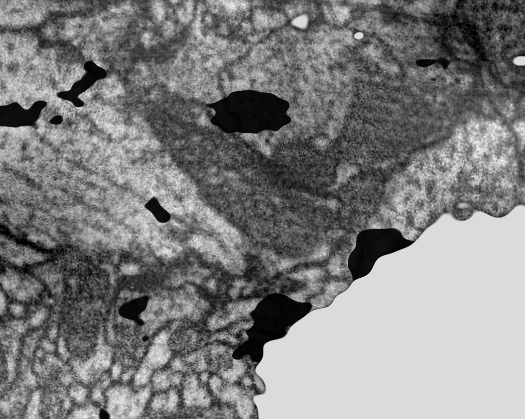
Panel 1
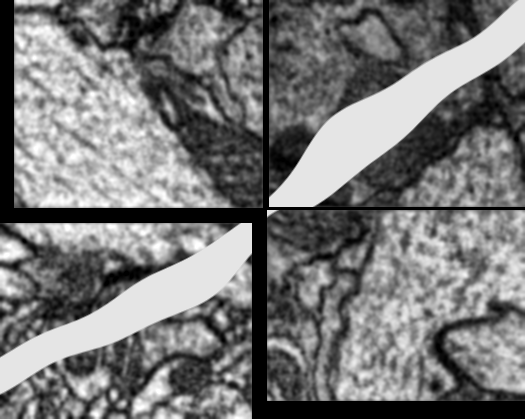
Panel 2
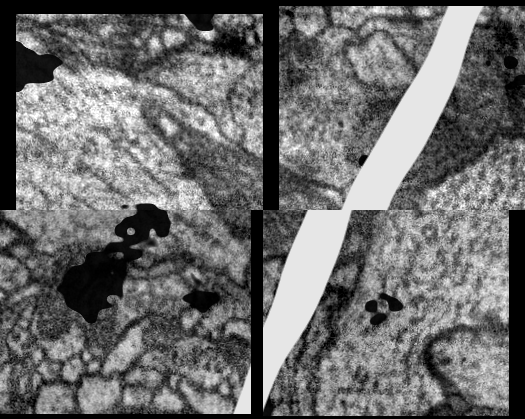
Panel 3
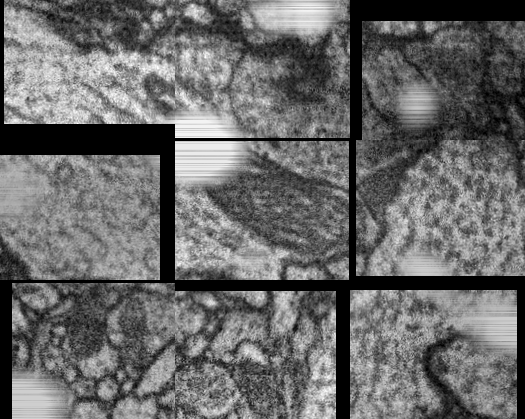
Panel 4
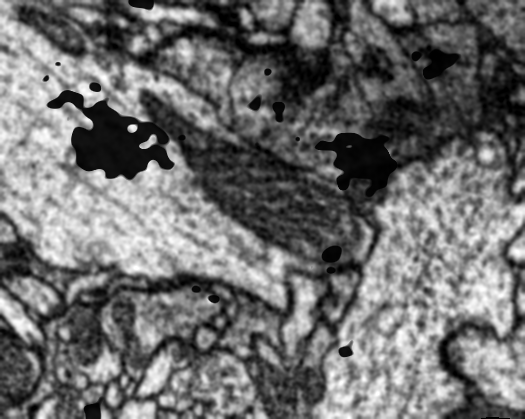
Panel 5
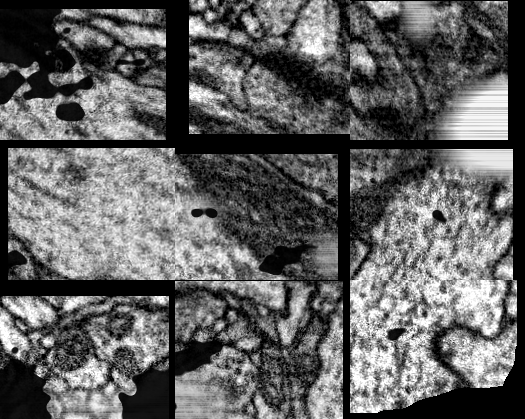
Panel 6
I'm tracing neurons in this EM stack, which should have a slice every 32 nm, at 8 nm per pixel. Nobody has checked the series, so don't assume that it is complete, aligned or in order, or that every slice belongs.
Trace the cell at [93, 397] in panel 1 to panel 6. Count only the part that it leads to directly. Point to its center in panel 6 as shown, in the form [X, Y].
[99, 406]

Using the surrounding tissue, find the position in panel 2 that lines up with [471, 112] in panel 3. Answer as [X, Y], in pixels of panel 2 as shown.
[449, 108]

